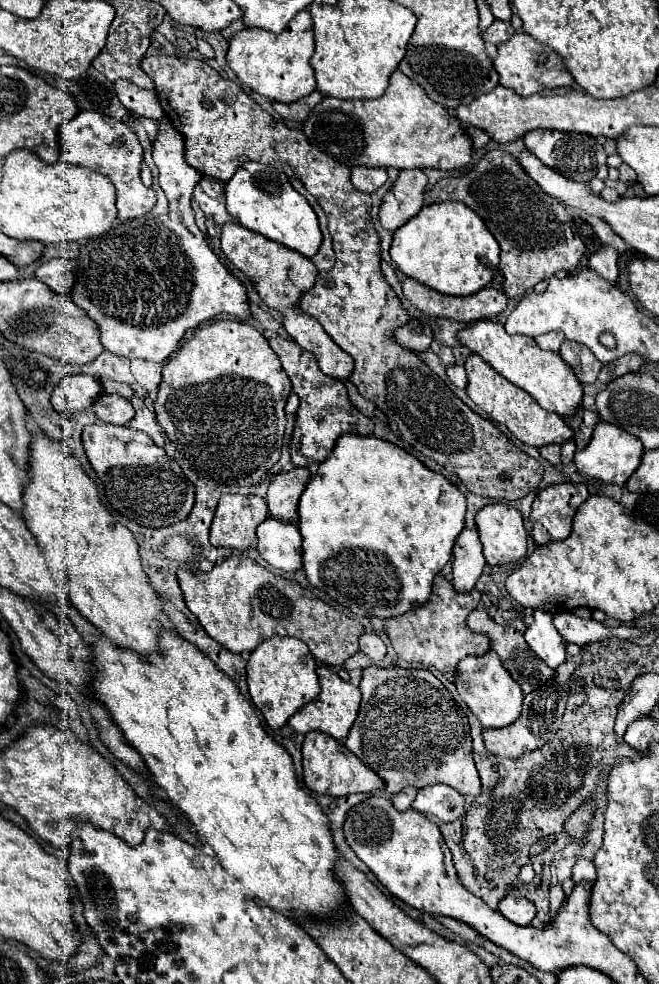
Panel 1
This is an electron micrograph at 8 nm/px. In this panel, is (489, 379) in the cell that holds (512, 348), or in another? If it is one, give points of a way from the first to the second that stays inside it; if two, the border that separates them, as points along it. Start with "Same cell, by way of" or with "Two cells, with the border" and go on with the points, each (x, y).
Two cells, with the border (471, 354), (482, 357), (502, 377), (514, 383), (516, 387), (526, 391), (528, 395), (531, 395), (538, 402), (542, 409), (551, 411), (561, 417)

